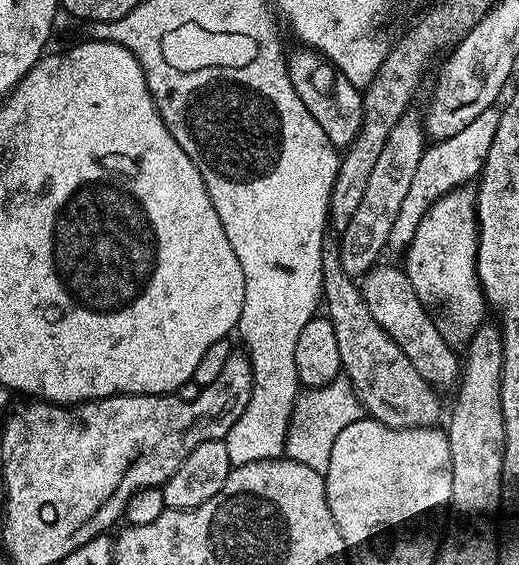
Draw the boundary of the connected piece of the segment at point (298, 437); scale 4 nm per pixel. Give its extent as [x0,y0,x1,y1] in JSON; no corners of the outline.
[283,378,363,474]

